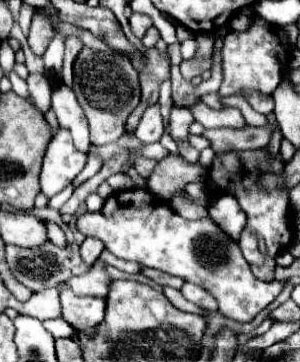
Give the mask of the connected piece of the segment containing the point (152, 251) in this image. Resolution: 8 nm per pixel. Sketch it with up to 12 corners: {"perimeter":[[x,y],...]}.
{"perimeter":[[147,189],[111,195],[77,227],[121,259],[207,289],[249,323],[281,281],[251,275],[211,221]]}

